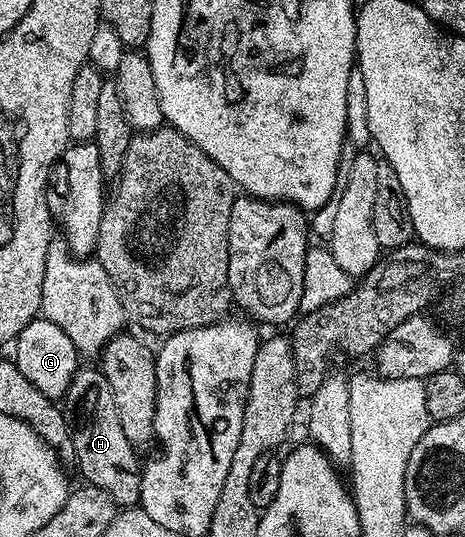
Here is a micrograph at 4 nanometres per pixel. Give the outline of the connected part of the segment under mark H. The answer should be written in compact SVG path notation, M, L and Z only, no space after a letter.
M87 365L81 366L72 378L72 387L62 403L70 412L72 455L84 474L83 482L87 486L102 489L102 493L115 501L117 508L135 508L142 493L142 459L136 456L139 455L137 448L126 441L126 432L122 430L118 418L118 408L114 406L114 392L110 389L110 381L106 381L103 370L96 368L95 371Z

